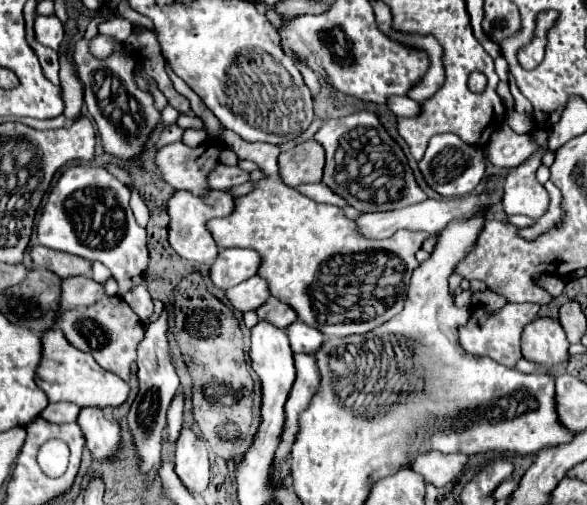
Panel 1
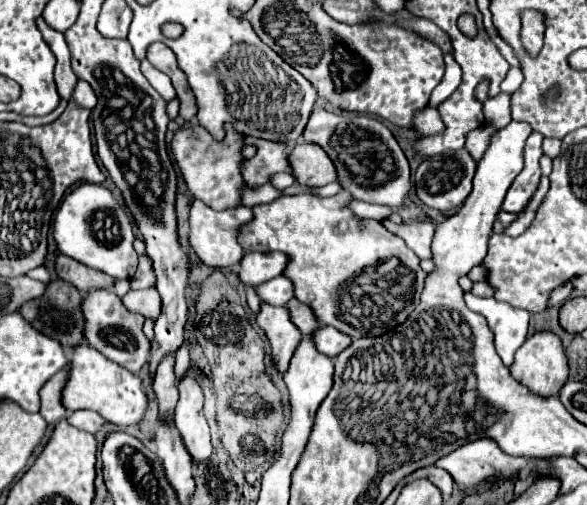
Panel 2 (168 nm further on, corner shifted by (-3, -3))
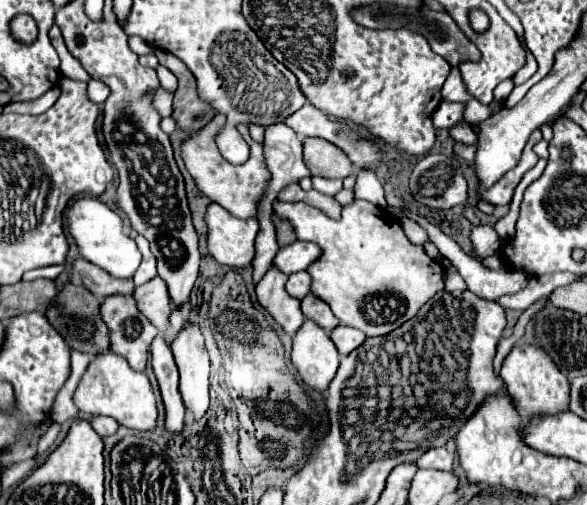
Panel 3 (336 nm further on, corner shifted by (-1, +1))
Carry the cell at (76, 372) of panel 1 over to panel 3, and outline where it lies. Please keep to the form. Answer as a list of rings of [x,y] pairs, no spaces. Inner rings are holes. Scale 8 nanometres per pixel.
[[[114,352],[100,354],[90,362],[74,394],[74,404],[80,408],[80,412],[86,412],[90,416],[112,416],[122,426],[138,432],[152,432],[158,420],[156,398],[148,376],[132,370],[128,362]]]

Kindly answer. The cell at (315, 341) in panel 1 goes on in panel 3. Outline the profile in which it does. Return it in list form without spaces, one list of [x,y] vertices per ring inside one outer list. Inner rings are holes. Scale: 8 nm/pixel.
[[[338,326],[336,330],[332,330],[332,340],[336,342],[336,348],[340,350],[342,356],[346,356],[348,352],[356,350],[356,346],[360,346],[366,340],[366,334],[362,334],[356,328],[346,328],[346,326]]]

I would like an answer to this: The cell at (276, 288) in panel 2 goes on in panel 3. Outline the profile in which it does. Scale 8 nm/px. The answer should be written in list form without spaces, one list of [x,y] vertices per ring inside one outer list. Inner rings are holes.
[[[296,272],[296,274],[290,274],[288,282],[286,282],[286,290],[288,294],[292,294],[294,298],[304,298],[308,292],[310,292],[310,278],[308,278],[308,272]]]

